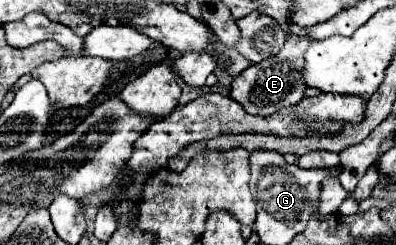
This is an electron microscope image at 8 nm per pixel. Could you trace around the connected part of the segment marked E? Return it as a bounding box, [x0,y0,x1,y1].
[230,31,312,115]

